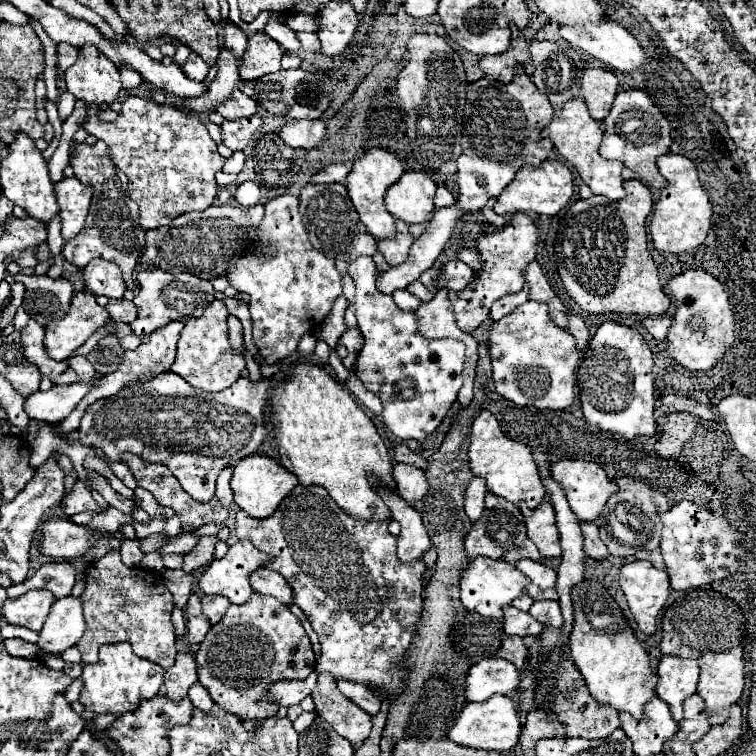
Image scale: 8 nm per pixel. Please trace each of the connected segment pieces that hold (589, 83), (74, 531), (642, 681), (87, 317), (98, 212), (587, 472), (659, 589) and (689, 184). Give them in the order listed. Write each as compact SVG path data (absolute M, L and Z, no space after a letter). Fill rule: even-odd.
M593 67L583 71L581 77L581 91L587 103L587 109L595 121L603 121L611 103L617 95L617 77L601 67Z
M51 517L41 525L39 533L39 551L43 555L53 559L71 559L87 553L91 547L89 535L95 531L67 519Z
M583 579L573 587L571 597L575 613L573 631L569 635L569 655L583 673L591 695L595 695L601 705L627 711L635 719L641 719L645 703L655 697L657 681L657 675L649 667L645 649L629 629L615 599L597 581Z
M89 291L73 295L69 311L59 321L45 325L45 349L55 361L65 361L81 347L105 321L109 313L95 301Z
M99 141L93 147L87 143L75 143L75 155L69 159L69 163L75 171L75 177L85 187L93 189L93 199L83 231L65 243L63 257L81 269L95 257L111 261L121 269L127 287L131 287L131 275L139 265L141 249L145 247L145 229L139 225L139 207L129 197L127 177L111 163L111 157L107 155L107 145Z
M561 459L551 465L551 475L553 479L561 485L571 511L581 519L581 521L595 521L601 515L601 509L605 501L617 491L617 485L607 479L607 473L603 467L599 467L593 461L581 461L581 459Z
M631 561L621 567L619 585L639 629L645 635L655 633L659 611L669 597L667 573L655 569L649 561Z
M665 153L657 159L657 167L665 177L667 187L661 189L661 197L653 209L649 225L653 247L665 253L685 253L705 241L711 223L711 203L703 191L703 185L699 183L695 165L687 157Z

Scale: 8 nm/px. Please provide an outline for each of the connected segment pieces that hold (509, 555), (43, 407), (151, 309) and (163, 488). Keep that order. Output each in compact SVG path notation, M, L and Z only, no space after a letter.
M525 539L519 547L507 551L501 559L505 559L507 563L515 563L519 559L531 559L531 561L539 561L539 563L543 561L543 557L539 555L539 551L537 551L535 543L531 543L531 539Z
M95 381L89 383L73 383L67 387L53 385L49 391L35 391L29 395L23 403L23 411L29 415L29 419L45 421L45 423L59 423L59 419L65 419L83 399L83 395L93 387Z
M157 269L137 273L137 281L141 283L141 289L135 295L133 303L137 305L139 313L137 319L131 323L135 335L149 335L151 331L155 331L155 327L161 327L169 321L187 321L191 317L199 317L203 315L203 307L207 307L207 303L215 299L213 285L193 275L173 275L163 269Z
M121 455L121 463L125 463L125 465L131 469L131 473L133 473L133 477L135 477L135 481L137 481L139 487L143 487L143 489L147 489L149 493L153 493L153 497L157 499L159 505L171 507L171 509L175 511L175 515L179 515L179 519L181 519L181 531L191 533L191 531L195 531L197 527L201 527L201 525L205 525L205 523L211 523L211 521L213 521L213 523L223 523L223 521L227 519L229 509L223 507L217 497L213 497L209 503L199 503L199 501L195 501L189 493L183 491L183 487L179 485L179 481L177 481L171 473L167 473L167 467L165 467L165 465L147 463L147 461L143 461L143 459L135 457L135 455Z

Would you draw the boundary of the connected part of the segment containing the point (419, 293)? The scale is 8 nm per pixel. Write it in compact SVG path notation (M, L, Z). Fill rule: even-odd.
M413 281L409 287L407 287L409 293L413 293L415 297L419 297L421 301L431 301L433 299L433 293L421 283L421 281Z

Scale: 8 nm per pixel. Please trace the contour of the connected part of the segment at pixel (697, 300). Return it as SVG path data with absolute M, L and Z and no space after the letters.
M687 269L669 279L667 287L675 303L673 323L665 337L669 355L687 369L707 369L715 365L717 357L733 345L735 335L731 301L723 283L719 283L719 279L709 275L705 269Z

